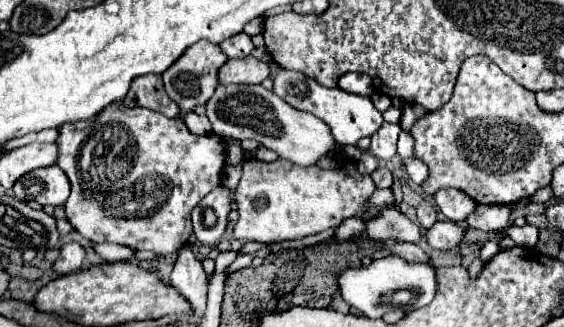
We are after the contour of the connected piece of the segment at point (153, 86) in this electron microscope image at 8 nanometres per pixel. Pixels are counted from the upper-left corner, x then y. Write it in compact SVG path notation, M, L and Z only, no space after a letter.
M143 75L135 77L127 97L123 99L127 107L147 107L151 111L163 113L167 117L177 117L179 107L175 101L165 93L161 75Z

